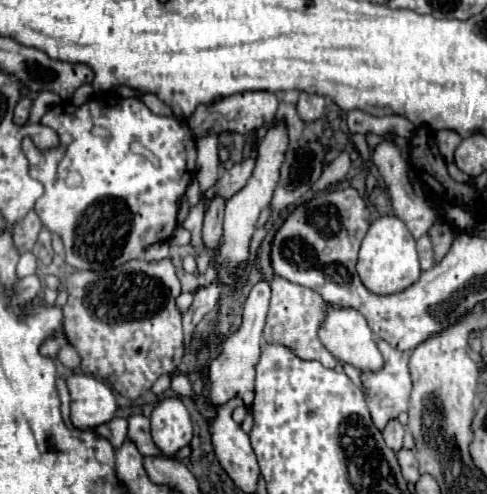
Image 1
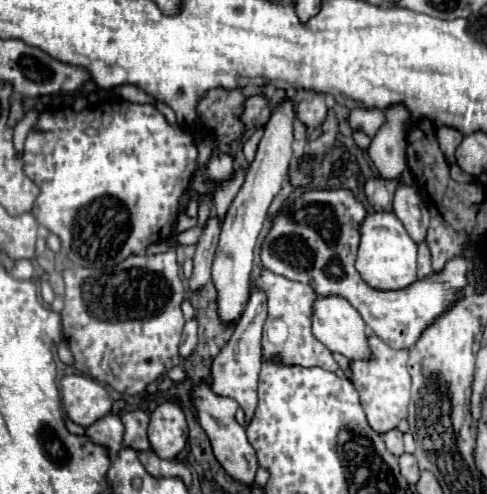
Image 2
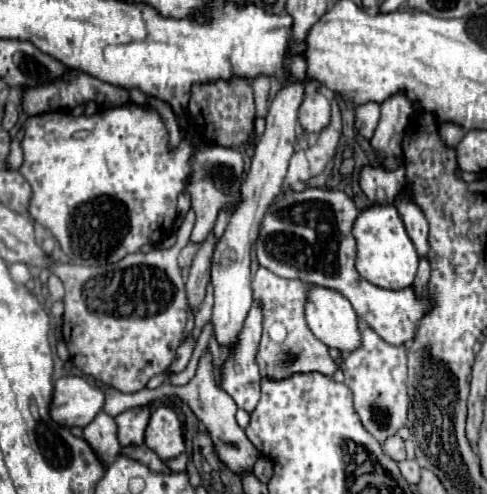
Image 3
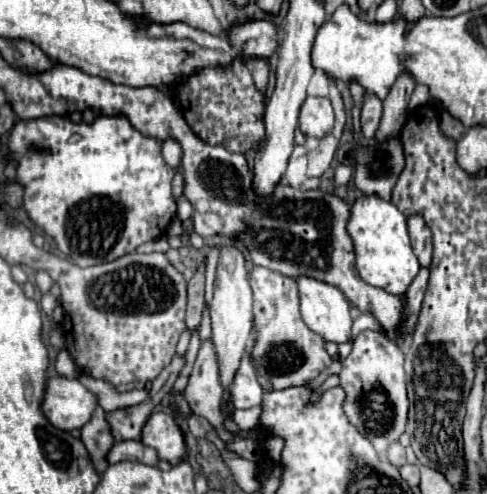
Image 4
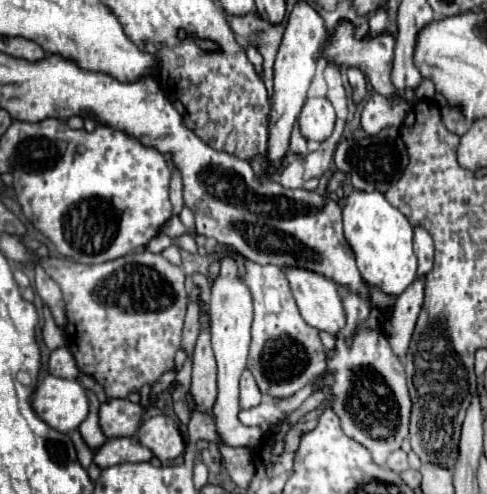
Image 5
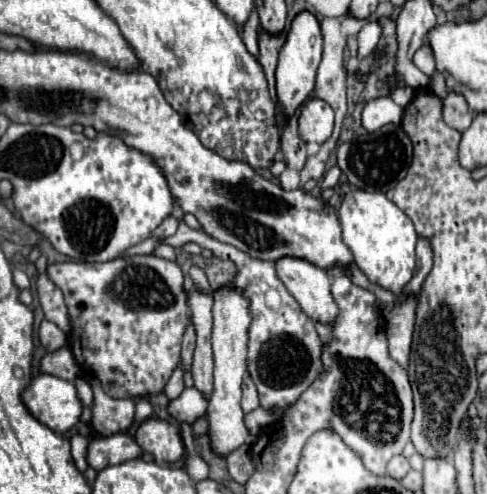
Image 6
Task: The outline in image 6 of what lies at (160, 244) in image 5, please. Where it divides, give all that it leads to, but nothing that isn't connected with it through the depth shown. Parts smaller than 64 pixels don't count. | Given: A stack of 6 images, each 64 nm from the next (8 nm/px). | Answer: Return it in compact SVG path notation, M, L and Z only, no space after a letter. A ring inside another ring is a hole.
M178 204L174 206L172 216L178 218L180 226L174 236L164 240L166 244L170 244L174 248L178 248L178 246L182 248L188 242L196 242L202 248L212 250L214 256L218 256L222 260L230 258L236 264L236 274L226 286L240 290L250 300L252 324L248 328L248 372L260 392L260 406L270 412L284 410L286 406L296 402L298 396L322 372L322 360L320 360L322 340L316 334L314 322L302 312L300 304L278 280L272 262L252 260L252 256L244 256L244 252L240 252L236 246L218 242L204 232L196 232L192 228L188 228L184 224L184 212L178 208Z

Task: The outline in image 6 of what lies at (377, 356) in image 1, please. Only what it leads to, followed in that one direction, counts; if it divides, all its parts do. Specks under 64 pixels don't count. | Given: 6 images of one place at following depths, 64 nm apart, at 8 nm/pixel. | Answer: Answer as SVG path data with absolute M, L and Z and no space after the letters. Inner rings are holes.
M284 256L284 260L276 260L276 274L312 320L334 322L338 306L330 292L330 278L322 268L308 264L308 260Z

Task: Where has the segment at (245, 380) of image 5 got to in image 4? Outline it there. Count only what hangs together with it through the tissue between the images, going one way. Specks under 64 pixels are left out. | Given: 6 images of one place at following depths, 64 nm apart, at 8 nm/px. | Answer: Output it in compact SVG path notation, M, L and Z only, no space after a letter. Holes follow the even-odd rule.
M250 356L242 358L240 370L236 374L236 380L234 380L230 392L232 392L234 408L252 408L262 402L262 388L256 380L256 372L250 362Z

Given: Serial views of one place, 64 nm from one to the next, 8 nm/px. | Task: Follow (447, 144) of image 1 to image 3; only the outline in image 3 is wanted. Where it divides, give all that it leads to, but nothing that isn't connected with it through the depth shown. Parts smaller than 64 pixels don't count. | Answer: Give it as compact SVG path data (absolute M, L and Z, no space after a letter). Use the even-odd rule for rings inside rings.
M442 122L440 124L440 136L448 146L456 146L462 140L464 134L466 134L464 128L460 128L458 124L452 124L452 122Z

